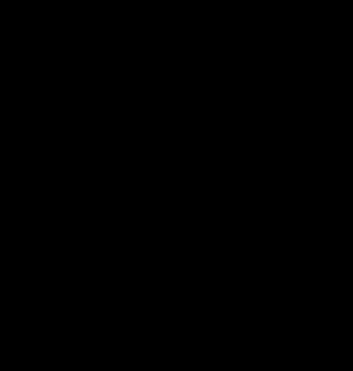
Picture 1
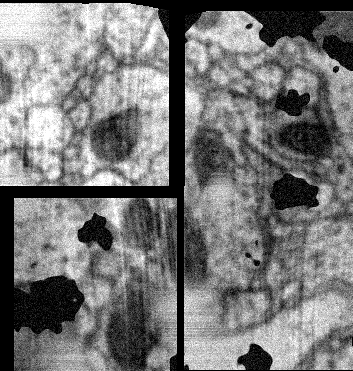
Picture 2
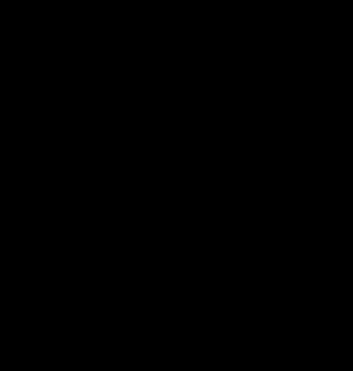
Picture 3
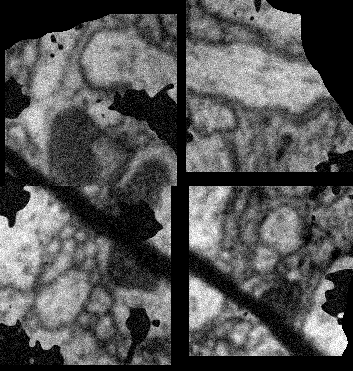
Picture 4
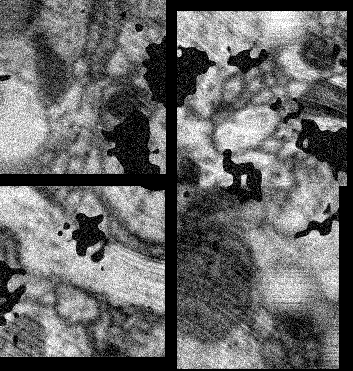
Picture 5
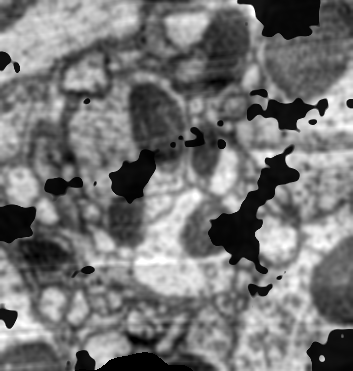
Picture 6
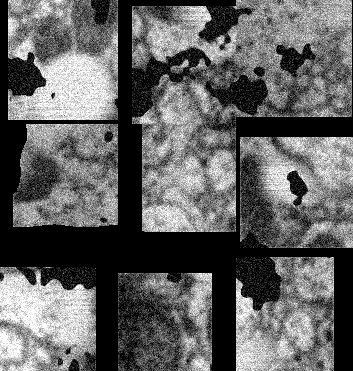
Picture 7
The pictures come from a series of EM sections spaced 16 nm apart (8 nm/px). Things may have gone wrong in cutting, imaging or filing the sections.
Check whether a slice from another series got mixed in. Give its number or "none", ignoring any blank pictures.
none

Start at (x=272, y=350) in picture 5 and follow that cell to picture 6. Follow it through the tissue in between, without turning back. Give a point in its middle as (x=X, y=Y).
(x=235, y=107)

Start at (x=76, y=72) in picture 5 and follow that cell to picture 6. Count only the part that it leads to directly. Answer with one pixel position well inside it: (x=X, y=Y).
(x=93, y=213)

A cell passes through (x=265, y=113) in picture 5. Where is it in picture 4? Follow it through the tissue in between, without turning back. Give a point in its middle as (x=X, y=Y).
(x=59, y=303)

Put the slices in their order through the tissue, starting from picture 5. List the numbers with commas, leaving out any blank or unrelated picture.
5, 6, 4, 7, 2

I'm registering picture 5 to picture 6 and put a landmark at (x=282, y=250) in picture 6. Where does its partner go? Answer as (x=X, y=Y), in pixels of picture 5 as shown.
(x=233, y=142)

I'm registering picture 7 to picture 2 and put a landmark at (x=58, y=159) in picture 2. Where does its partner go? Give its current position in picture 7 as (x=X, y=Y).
(x=325, y=98)

